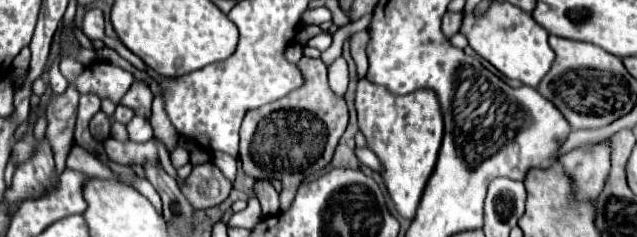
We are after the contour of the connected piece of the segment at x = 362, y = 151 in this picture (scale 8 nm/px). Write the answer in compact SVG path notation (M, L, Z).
M356 148L355 154L359 161L376 172L382 171L382 164L378 157L368 148Z

